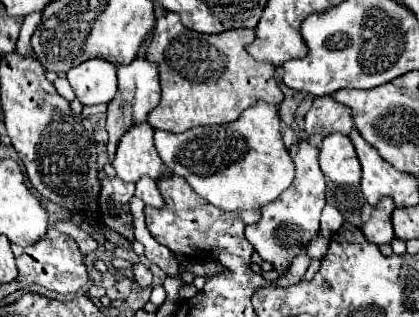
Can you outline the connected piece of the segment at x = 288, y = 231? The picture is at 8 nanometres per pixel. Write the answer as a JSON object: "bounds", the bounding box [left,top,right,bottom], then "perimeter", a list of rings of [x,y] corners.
{"bounds":[245,142,325,274],"perimeter":[[[299,142],[289,150],[295,164],[295,180],[281,194],[281,198],[265,204],[261,208],[261,220],[245,228],[247,240],[253,244],[255,252],[273,264],[279,274],[285,274],[293,258],[299,256],[309,240],[319,234],[319,216],[325,206],[325,176],[319,168],[319,150],[309,142]]]}

